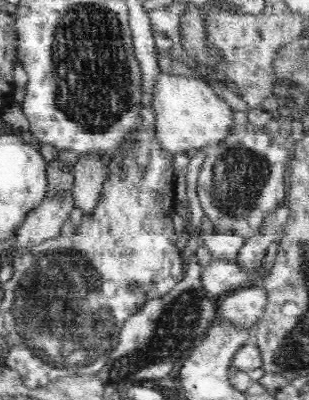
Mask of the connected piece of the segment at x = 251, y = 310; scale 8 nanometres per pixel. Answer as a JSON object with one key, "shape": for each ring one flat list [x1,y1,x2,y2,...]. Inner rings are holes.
{"shape":[[258,286,238,288,219,300,218,318,228,318,238,325,257,323,267,306,266,289]]}

